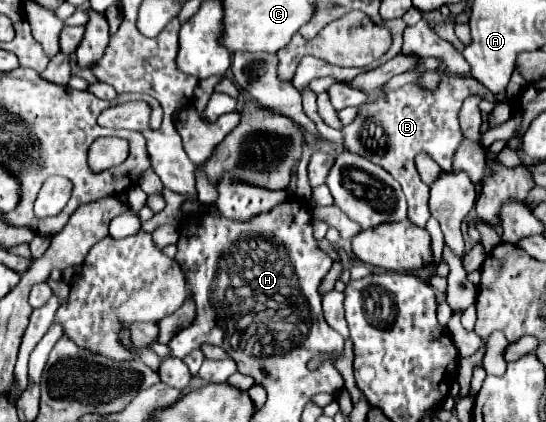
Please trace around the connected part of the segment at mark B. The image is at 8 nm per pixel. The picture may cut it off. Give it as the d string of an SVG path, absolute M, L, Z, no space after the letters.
M438 71L438 75L440 83L436 89L424 89L418 83L410 83L388 93L384 93L384 87L374 89L372 93L364 93L368 99L358 107L358 117L350 125L344 125L340 129L344 137L344 147L348 151L374 161L402 185L408 201L408 219L418 227L426 227L430 211L428 185L420 181L414 157L418 153L428 153L440 167L452 167L452 155L464 139L458 125L458 111L462 101L470 95L478 95L486 101L496 99L474 77L450 75L446 71Z

